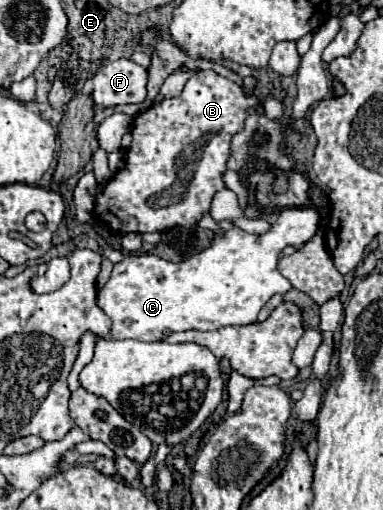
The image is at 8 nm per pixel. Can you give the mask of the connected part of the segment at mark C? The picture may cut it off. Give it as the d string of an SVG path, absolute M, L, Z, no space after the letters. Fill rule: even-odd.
M286 207L280 211L272 229L264 235L250 235L238 227L226 231L222 237L214 237L212 247L186 259L182 263L170 263L156 255L128 255L114 265L108 283L100 289L100 309L110 317L110 335L114 339L138 339L138 341L164 341L176 331L216 331L228 325L254 323L262 305L274 293L286 293L292 289L290 281L280 275L276 263L286 245L302 245L318 231L320 213L314 207Z

